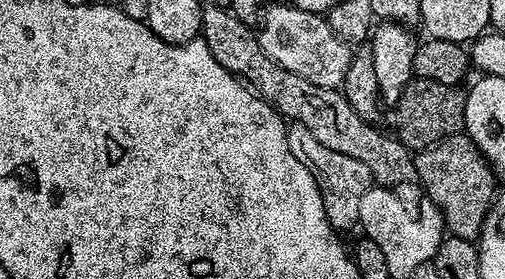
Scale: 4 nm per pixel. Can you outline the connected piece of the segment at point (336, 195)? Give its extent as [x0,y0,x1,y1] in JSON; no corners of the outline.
[286,121,372,231]

